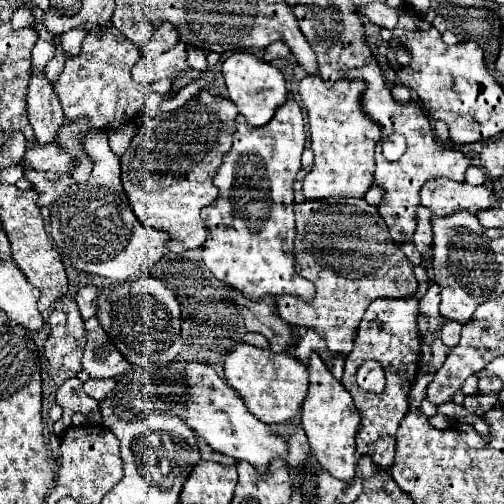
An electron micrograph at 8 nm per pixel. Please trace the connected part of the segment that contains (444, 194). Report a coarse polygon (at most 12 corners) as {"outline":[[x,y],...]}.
{"outline":[[432,179],[420,191],[434,215],[500,207],[490,187]]}

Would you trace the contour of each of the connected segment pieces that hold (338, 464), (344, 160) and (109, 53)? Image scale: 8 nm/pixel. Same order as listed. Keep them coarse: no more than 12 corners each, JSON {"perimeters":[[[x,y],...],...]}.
{"perimeters":[[[318,353],[302,427],[336,479],[356,473],[360,415]],[[304,77],[314,167],[304,199],[362,199],[380,127],[360,81]],[[116,27],[88,33],[56,95],[66,119],[120,127],[154,85],[130,75],[140,49]]]}

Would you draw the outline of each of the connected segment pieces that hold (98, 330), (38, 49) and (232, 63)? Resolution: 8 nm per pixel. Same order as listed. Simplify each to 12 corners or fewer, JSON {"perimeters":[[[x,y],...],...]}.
{"perimeters":[[[86,321],[84,371],[94,379],[126,373],[130,363],[102,329]],[[32,7],[40,39],[32,51],[32,71],[44,73],[54,57],[54,35],[40,23],[44,11]],[[252,53],[222,63],[228,99],[252,127],[288,95],[282,73]]]}

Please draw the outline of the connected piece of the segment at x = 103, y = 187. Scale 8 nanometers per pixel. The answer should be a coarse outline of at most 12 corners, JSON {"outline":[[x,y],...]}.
{"outline":[[104,131],[94,169],[54,205],[50,235],[80,271],[146,275],[170,235],[132,213]]}

